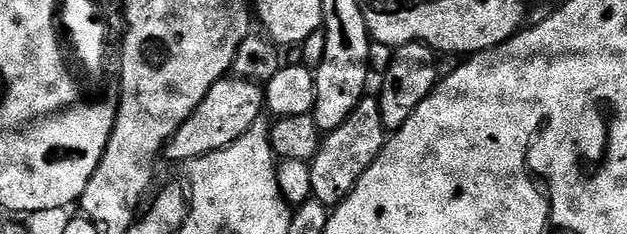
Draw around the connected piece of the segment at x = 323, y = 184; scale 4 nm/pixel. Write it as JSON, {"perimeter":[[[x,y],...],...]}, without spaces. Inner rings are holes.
{"perimeter":[[[366,96],[355,104],[355,112],[339,124],[339,128],[328,131],[322,137],[319,152],[309,163],[311,172],[312,199],[319,204],[336,208],[340,202],[347,200],[349,193],[363,180],[363,172],[375,164],[379,152],[383,152],[387,141],[387,131],[381,115],[381,104],[376,97]]]}

